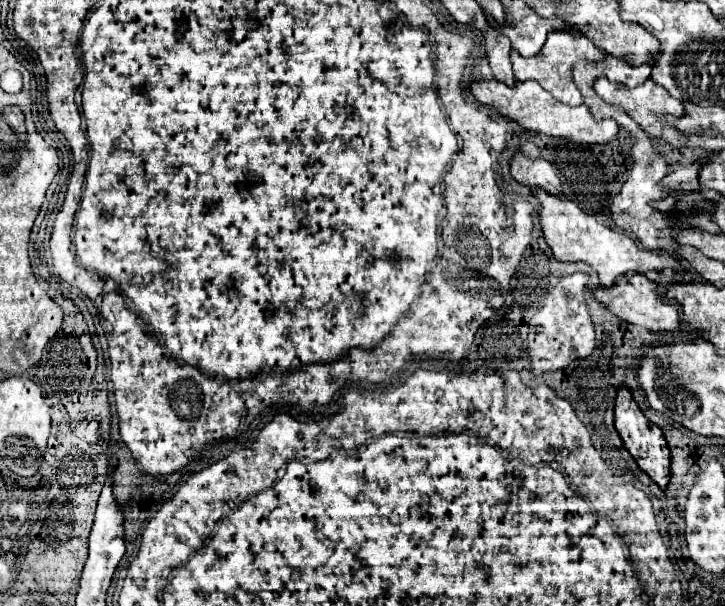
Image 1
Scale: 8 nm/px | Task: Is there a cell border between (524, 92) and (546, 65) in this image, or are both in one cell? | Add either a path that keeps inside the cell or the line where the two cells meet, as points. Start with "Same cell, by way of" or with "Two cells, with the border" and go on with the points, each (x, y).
Two cells, with the border (515, 80), (521, 82), (537, 81), (548, 93), (551, 93), (558, 101), (566, 105), (578, 106), (583, 102)

